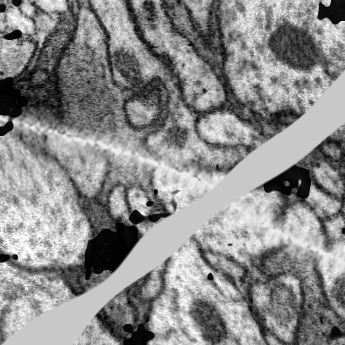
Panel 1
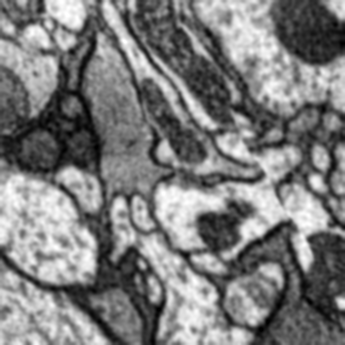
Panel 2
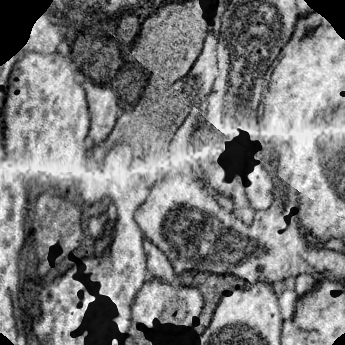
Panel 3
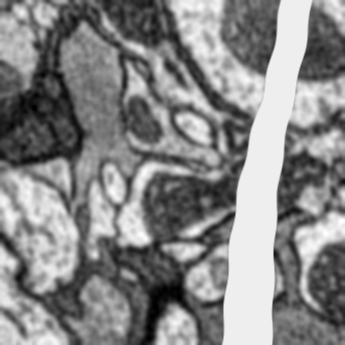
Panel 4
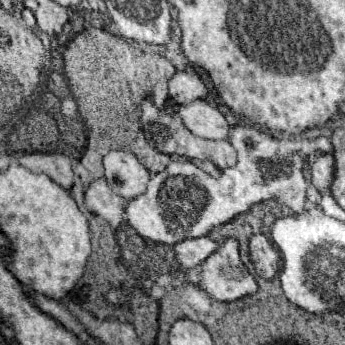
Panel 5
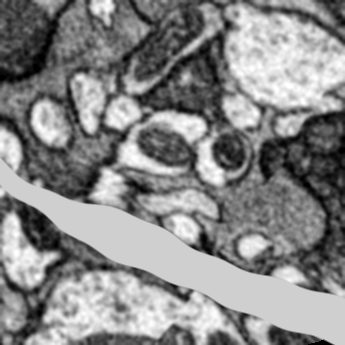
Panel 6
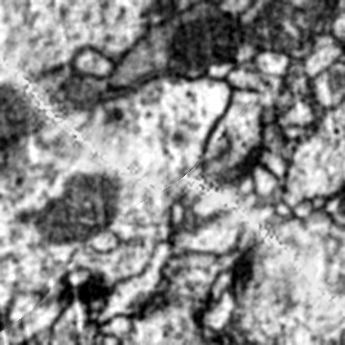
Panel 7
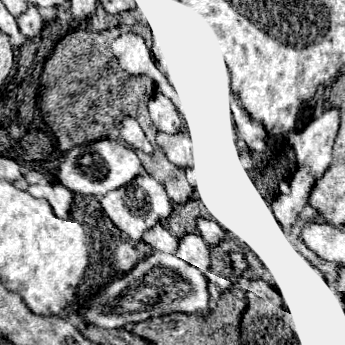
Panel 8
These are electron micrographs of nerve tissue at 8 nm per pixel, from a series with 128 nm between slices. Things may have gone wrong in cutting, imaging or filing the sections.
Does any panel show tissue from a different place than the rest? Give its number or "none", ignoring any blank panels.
7

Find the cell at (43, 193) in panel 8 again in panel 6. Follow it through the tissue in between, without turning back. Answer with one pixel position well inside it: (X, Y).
(238, 110)

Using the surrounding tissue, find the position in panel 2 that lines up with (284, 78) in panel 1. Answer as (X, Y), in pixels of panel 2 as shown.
(306, 73)

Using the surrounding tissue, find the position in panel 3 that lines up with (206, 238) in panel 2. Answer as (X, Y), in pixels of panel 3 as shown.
(173, 245)

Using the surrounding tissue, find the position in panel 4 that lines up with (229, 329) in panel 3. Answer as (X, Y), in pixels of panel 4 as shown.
(321, 260)

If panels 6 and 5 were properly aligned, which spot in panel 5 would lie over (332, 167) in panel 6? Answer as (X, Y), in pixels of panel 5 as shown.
(41, 95)

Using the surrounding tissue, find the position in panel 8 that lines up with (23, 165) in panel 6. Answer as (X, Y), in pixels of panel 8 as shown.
(294, 219)

